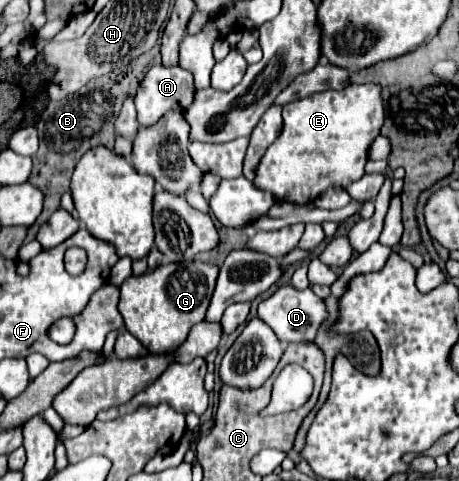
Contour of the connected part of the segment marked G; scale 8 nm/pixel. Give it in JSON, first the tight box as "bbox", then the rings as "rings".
{"bbox":[118,259,218,353],"rings":[[[192,259],[188,263],[164,263],[144,275],[128,277],[120,287],[118,311],[124,317],[126,329],[150,349],[150,353],[164,353],[178,349],[186,341],[192,325],[204,319],[210,297],[214,293],[218,265]]]}

